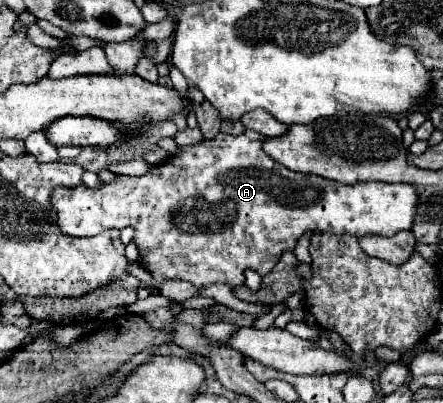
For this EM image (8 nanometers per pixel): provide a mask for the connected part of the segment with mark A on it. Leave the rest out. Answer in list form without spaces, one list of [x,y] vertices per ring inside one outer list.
[[[245,131],[243,135],[219,133],[215,139],[203,139],[197,145],[187,145],[169,157],[161,165],[149,167],[141,177],[117,177],[111,183],[101,181],[97,189],[77,185],[73,189],[55,187],[51,191],[51,205],[55,211],[55,223],[61,235],[67,237],[93,237],[105,229],[133,227],[133,243],[139,251],[139,263],[153,277],[157,289],[163,279],[189,281],[195,289],[227,283],[239,287],[245,283],[245,271],[253,269],[261,277],[275,267],[277,259],[285,251],[293,251],[299,237],[307,231],[333,231],[349,233],[355,237],[381,235],[391,237],[399,231],[409,231],[417,213],[417,193],[405,183],[357,183],[341,185],[331,179],[317,177],[317,199],[303,199],[299,185],[311,185],[311,175],[299,175],[269,159],[263,153],[261,143],[265,137],[257,131]]]

